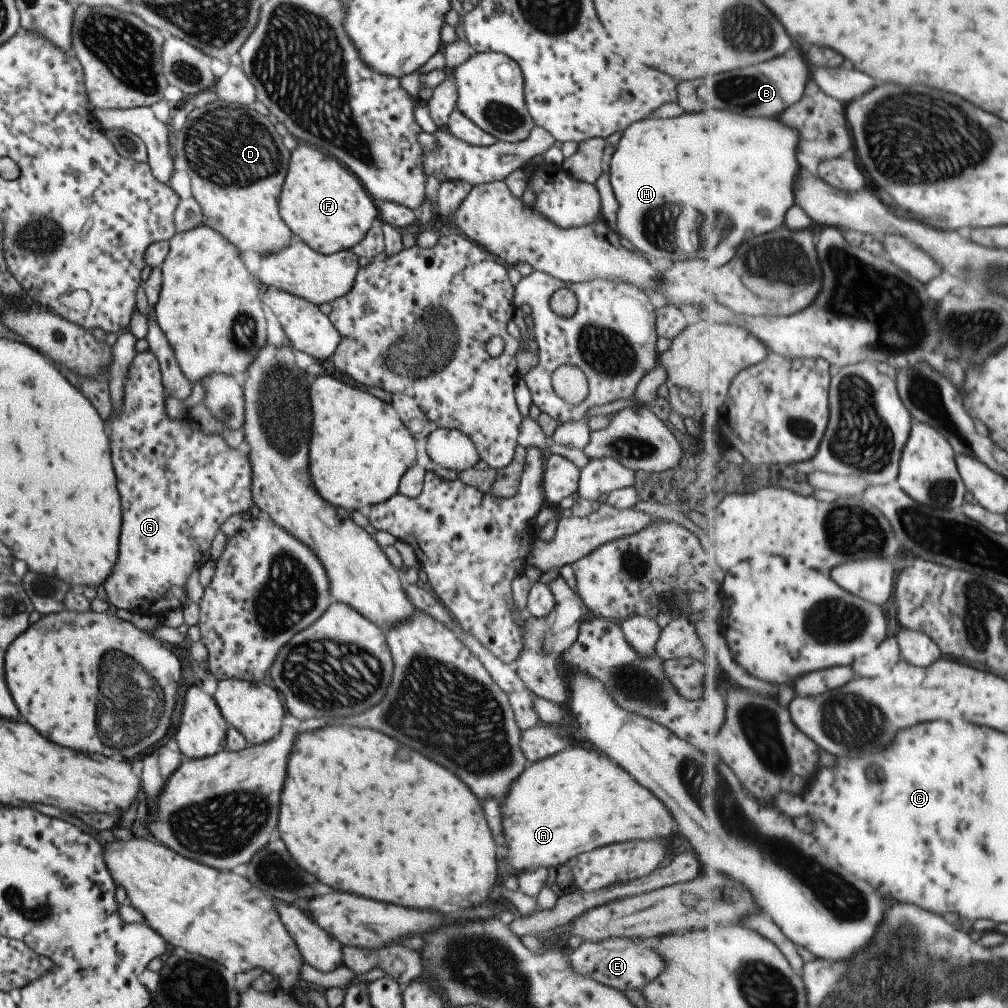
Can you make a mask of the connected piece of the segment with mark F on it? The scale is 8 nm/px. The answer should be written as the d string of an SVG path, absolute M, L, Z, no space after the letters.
M297 142L295 148L288 151L287 176L278 198L278 213L289 227L296 240L303 241L310 249L322 255L330 255L345 249L351 249L372 227L378 218L369 196L353 173L337 159L324 155L319 149L307 142Z

